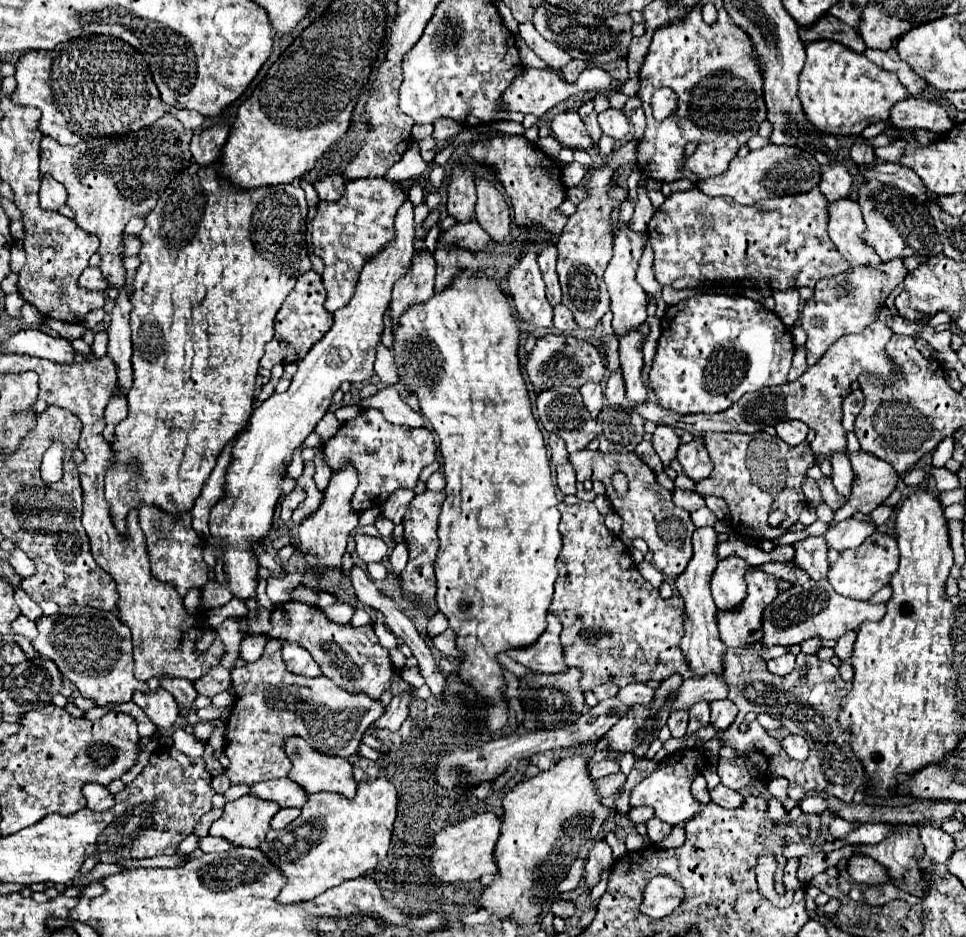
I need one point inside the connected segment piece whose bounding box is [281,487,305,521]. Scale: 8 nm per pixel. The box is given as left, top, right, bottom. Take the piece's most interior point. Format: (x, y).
(290, 503)

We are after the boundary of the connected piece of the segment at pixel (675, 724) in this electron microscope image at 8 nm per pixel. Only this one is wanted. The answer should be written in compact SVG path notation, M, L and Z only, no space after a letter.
M689 709L673 711L667 725L671 729L671 735L685 735L687 733L687 723L689 723Z

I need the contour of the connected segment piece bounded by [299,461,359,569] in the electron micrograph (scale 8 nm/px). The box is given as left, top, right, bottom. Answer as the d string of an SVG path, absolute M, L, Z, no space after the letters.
M345 461L345 465L331 475L321 507L311 517L307 517L299 527L301 551L307 553L307 569L341 567L341 557L347 547L347 535L359 523L359 515L349 505L355 489L357 489L357 471L353 469L353 465L349 465L349 461Z

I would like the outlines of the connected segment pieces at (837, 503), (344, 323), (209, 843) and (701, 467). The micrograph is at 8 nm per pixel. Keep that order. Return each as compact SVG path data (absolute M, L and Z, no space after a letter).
M821 477L817 483L819 483L819 489L821 489L823 501L827 501L827 503L831 505L831 509L833 509L833 511L837 511L837 507L841 507L845 501L843 501L843 499L839 497L839 493L835 491L835 487L833 487L831 479L829 479L829 477Z
M409 199L397 209L395 215L395 237L393 241L373 259L363 265L359 275L355 295L347 307L333 313L333 327L317 341L311 351L297 363L297 373L293 375L291 387L285 393L271 395L263 401L251 415L249 427L237 439L233 447L233 461L227 469L227 497L221 499L209 517L209 529L215 537L225 539L229 545L223 561L229 577L229 589L235 597L247 601L255 597L257 587L257 559L251 549L255 541L261 541L273 521L275 503L281 495L281 475L285 473L293 451L303 443L303 439L315 429L319 419L327 413L333 393L343 381L359 383L373 375L375 345L383 333L383 313L391 301L391 291L395 281L409 269L415 243L415 219L413 203Z
M203 837L199 847L205 851L205 853L225 853L225 851L231 851L231 849L237 849L237 845L229 845L229 841L225 841L223 837Z
M701 441L681 443L679 451L677 451L677 461L681 463L683 473L693 481L701 481L701 479L709 477L709 473L713 471L713 463Z

